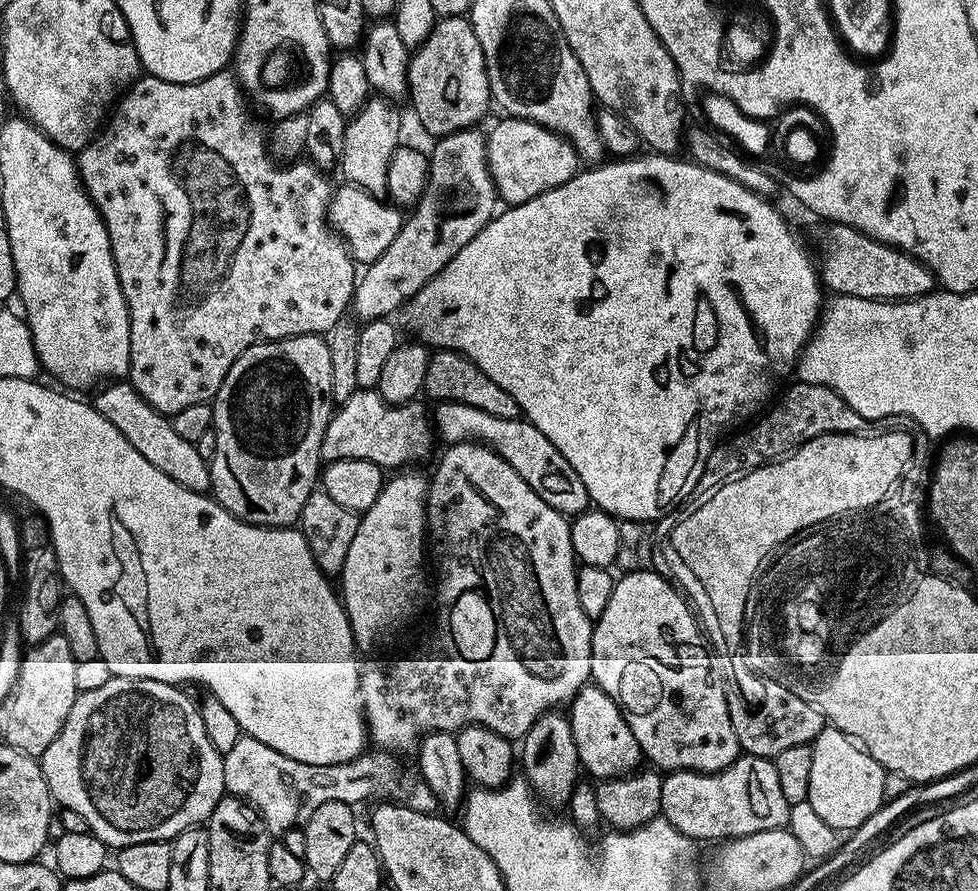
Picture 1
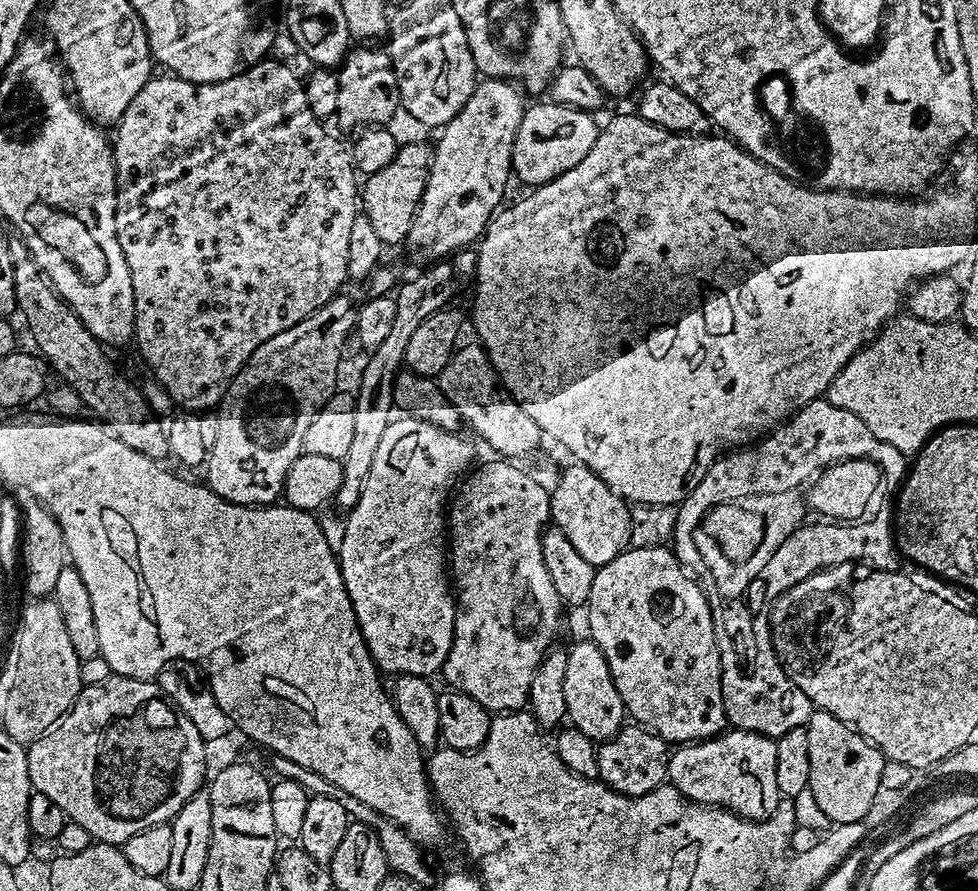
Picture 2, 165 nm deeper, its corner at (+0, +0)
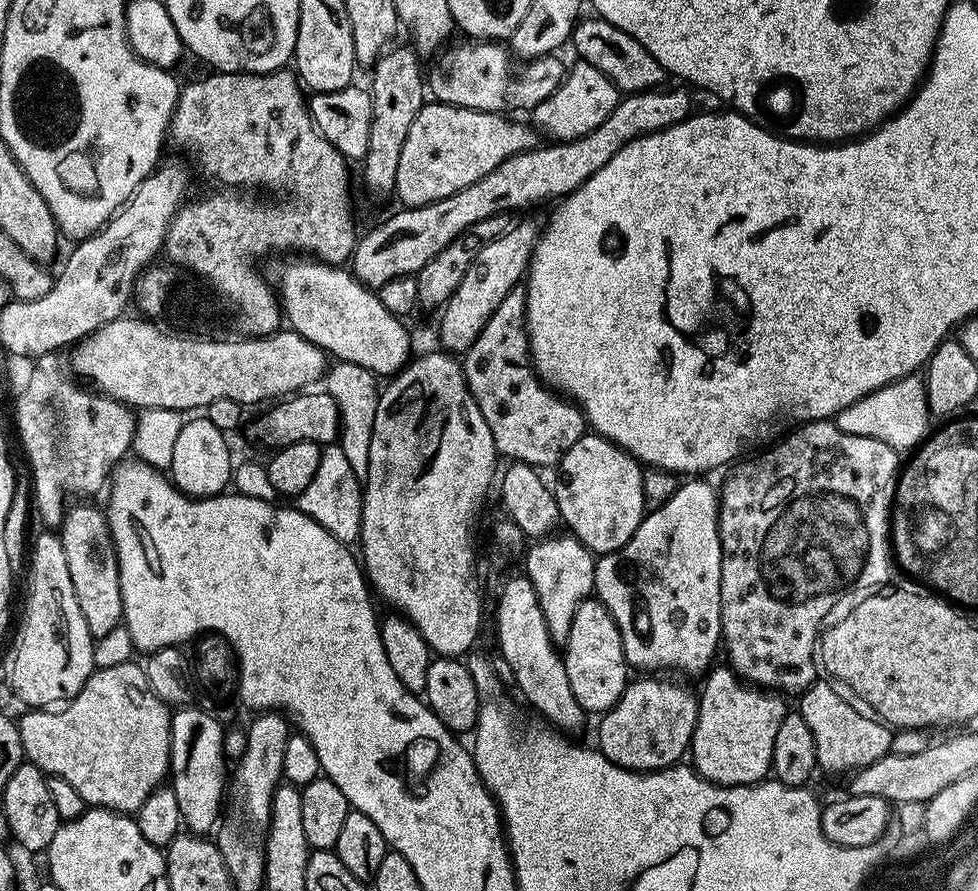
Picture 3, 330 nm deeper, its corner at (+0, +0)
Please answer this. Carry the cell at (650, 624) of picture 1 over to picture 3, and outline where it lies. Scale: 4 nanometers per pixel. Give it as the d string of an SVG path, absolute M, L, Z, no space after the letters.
M685 479L670 502L645 515L624 548L603 553L596 562L595 599L610 610L618 626L624 659L644 674L685 672L699 677L713 667L716 647L719 649L722 644L720 583L724 551L720 545L720 497L717 489L704 480L707 479Z

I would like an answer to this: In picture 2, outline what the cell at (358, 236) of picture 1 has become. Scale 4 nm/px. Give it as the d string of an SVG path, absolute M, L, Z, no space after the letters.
M401 143L396 149L396 157L381 172L367 177L362 184L362 212L368 216L378 238L385 246L403 245L410 234L416 212L420 208L420 199L428 182L430 148L424 144Z

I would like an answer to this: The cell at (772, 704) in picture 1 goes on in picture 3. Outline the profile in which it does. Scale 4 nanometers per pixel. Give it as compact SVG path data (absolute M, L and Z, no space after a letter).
M811 420L789 431L779 442L767 450L745 459L745 464L737 463L736 472L728 476L724 485L719 485L720 497L720 545L724 551L722 558L722 582L720 583L720 635L723 647L728 647L728 660L733 672L741 680L765 690L775 690L780 694L803 694L811 684L817 683L818 641L822 635L820 623L839 606L855 588L876 590L888 580L888 560L890 564L890 509L894 503L894 493L902 460L895 448L878 442L878 438L866 438L862 434L846 434L838 430L832 420Z

